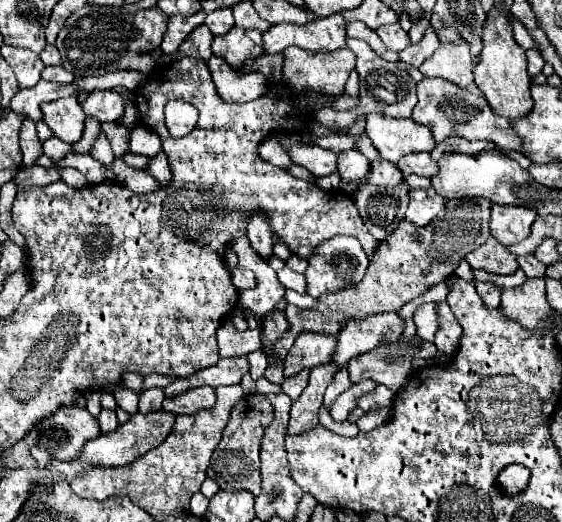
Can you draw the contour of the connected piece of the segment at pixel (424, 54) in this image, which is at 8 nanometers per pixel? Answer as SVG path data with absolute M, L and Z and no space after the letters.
M429 27L423 35L423 39L419 43L413 43L411 47L407 47L405 51L399 53L403 63L409 63L411 67L419 67L429 55L433 55L433 51L439 47L439 35L433 27Z

